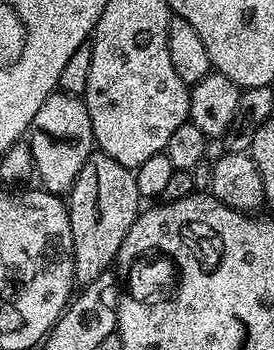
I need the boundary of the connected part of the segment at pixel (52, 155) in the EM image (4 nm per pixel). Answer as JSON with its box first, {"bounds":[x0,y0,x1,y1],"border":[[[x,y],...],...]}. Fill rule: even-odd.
{"bounds":[28,92,96,194],"border":[[[53,92],[44,106],[36,110],[34,123],[28,129],[28,147],[34,158],[34,172],[42,179],[41,187],[55,194],[69,193],[84,162],[96,148],[85,99]]]}

